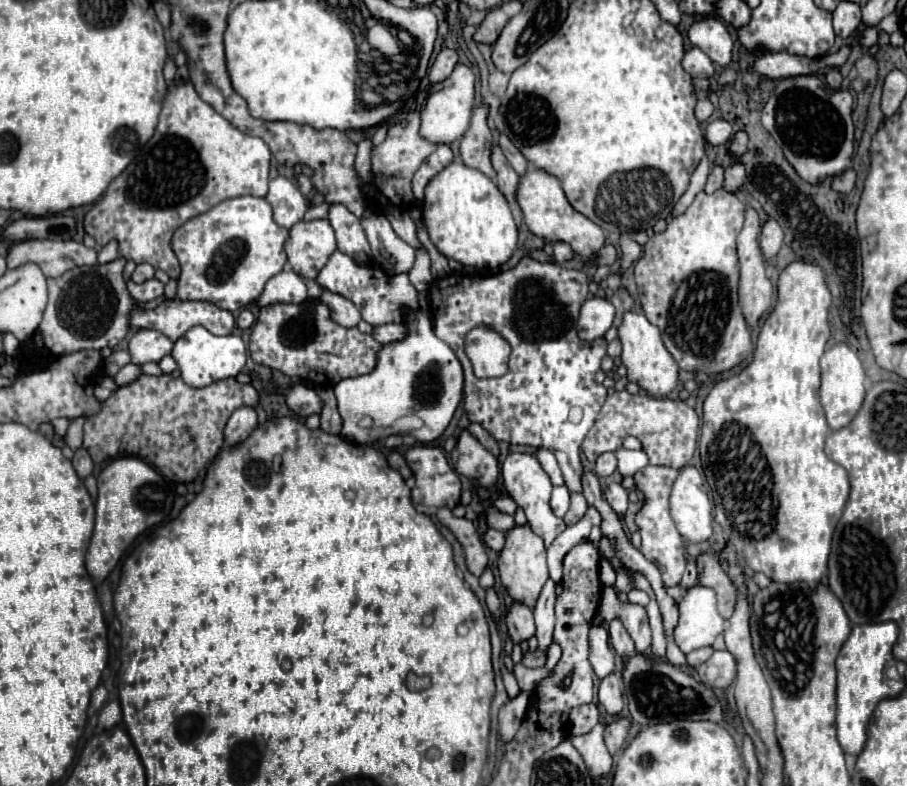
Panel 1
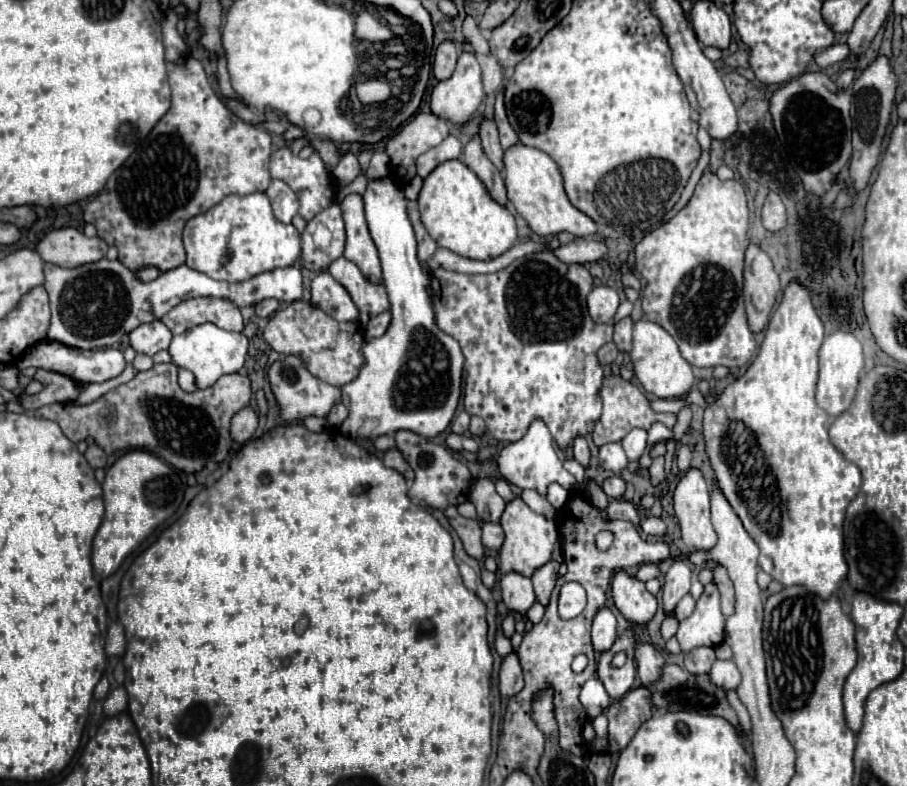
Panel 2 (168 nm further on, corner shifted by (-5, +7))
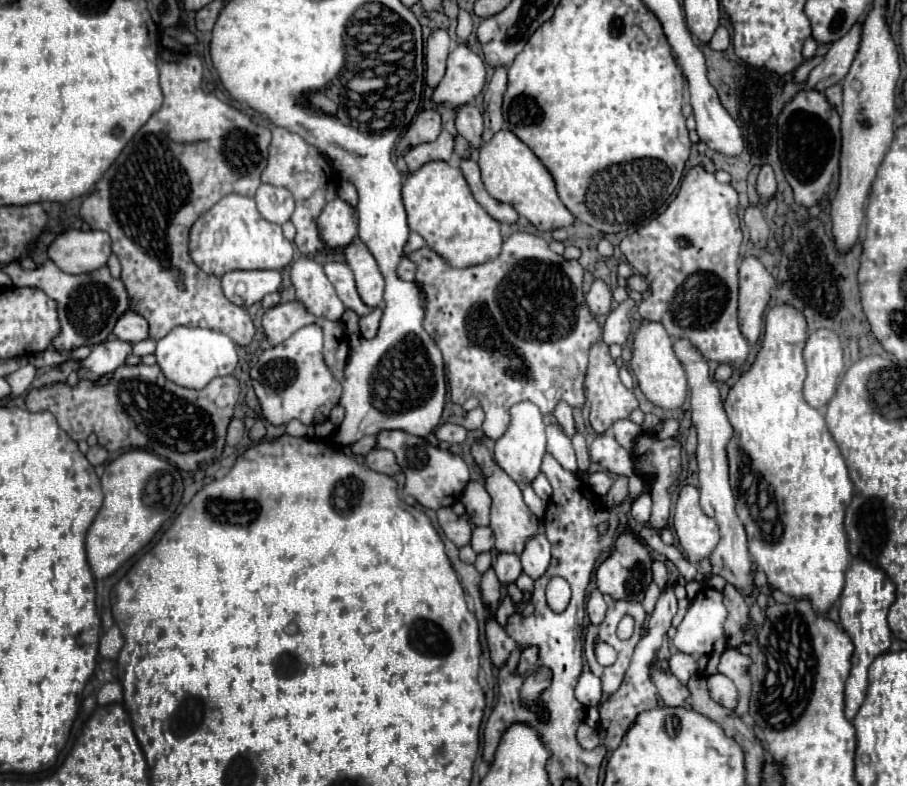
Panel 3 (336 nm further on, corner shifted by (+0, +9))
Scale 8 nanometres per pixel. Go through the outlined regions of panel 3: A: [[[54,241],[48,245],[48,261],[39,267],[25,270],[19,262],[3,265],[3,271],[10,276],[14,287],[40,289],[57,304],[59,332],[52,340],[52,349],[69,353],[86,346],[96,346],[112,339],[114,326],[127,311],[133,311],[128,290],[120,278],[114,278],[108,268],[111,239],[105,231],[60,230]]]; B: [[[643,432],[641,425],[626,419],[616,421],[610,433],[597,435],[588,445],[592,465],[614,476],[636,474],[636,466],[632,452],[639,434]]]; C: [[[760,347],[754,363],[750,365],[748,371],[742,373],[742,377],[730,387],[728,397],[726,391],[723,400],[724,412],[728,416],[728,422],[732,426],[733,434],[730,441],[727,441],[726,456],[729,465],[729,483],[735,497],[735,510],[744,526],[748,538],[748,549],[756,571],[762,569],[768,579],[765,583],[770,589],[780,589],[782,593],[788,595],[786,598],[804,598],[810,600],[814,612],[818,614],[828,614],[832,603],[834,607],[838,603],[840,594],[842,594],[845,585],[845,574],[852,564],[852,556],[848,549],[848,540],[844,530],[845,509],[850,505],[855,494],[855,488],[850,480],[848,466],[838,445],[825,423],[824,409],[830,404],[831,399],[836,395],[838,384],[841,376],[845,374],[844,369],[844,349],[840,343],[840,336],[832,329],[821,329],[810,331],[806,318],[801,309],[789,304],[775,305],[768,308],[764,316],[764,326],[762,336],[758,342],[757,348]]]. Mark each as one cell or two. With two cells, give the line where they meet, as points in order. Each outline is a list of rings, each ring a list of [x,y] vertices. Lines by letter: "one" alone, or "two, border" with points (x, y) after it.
A: two, border (50, 260), (65, 272), (72, 274), (89, 272), (106, 264)
B: two, border (610, 432), (613, 438), (630, 454)
C: two, border (810, 331), (802, 352), (806, 370), (802, 394), (803, 398), (811, 406), (821, 410)

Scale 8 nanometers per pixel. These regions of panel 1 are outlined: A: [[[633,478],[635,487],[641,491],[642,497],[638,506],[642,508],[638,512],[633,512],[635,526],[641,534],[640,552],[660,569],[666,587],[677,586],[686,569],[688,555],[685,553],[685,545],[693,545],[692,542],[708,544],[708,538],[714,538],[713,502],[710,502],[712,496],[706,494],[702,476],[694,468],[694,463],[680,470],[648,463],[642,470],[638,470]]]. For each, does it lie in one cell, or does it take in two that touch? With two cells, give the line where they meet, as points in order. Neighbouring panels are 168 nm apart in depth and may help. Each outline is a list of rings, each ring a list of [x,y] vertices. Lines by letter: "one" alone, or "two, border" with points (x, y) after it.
A: two, border (679, 470), (670, 488), (668, 511), (675, 528), (686, 543)

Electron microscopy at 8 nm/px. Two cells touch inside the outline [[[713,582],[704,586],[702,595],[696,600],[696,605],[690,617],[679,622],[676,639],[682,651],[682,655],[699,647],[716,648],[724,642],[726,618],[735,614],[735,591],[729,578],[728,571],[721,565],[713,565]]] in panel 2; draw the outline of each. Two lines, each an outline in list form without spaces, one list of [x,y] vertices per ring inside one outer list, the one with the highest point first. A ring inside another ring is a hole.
[[[713,565],[713,582],[714,585],[719,589],[720,594],[720,607],[725,618],[735,614],[735,591],[734,586],[729,578],[728,571],[725,570],[725,567],[721,565]]]
[[[714,582],[704,586],[690,617],[679,622],[676,639],[682,655],[699,647],[716,648],[724,642],[726,618],[720,607],[720,594]]]

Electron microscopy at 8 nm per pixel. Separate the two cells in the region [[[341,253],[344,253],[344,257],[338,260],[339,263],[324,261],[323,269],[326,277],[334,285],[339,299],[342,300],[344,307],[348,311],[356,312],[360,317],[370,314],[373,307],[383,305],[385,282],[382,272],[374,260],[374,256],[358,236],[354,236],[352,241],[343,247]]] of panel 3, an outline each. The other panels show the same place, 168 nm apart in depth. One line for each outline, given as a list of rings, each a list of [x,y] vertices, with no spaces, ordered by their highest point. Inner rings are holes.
[[[354,236],[341,253],[344,253],[341,261],[346,262],[354,272],[356,288],[362,301],[372,308],[383,305],[385,282],[382,272],[360,237]]]
[[[324,261],[323,269],[328,280],[334,285],[339,299],[348,311],[356,312],[360,317],[370,314],[373,308],[362,301],[356,288],[354,272],[346,262],[338,261],[339,263]]]

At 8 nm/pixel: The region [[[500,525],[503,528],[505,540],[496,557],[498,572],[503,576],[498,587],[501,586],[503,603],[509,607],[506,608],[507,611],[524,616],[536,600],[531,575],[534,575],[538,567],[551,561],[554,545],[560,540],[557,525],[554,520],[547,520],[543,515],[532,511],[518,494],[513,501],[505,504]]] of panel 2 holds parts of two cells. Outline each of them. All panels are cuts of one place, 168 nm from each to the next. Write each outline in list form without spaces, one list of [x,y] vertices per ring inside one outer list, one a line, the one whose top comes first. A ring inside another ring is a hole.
[[[518,494],[513,501],[511,500],[505,504],[505,509],[500,517],[500,525],[505,535],[503,545],[498,550],[496,557],[498,572],[501,575],[516,571],[521,575],[525,575],[525,577],[531,578],[538,567],[551,561],[554,545],[560,540],[557,525],[554,520],[547,520],[543,515],[532,511]]]
[[[516,571],[502,576],[498,587],[501,586],[503,603],[509,607],[506,608],[507,611],[517,612],[524,616],[536,600],[533,582],[529,577]]]

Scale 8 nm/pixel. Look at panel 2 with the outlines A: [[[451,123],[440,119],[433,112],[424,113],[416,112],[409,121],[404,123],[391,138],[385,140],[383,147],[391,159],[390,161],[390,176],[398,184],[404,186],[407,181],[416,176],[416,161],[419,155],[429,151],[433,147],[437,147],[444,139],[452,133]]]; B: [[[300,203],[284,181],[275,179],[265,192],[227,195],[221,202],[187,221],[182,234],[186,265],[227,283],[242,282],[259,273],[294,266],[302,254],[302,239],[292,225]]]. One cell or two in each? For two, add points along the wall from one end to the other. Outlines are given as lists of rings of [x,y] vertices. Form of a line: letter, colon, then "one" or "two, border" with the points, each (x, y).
A: one
B: two, border (265, 192), (264, 194), (268, 198), (272, 214), (278, 220), (291, 224)

